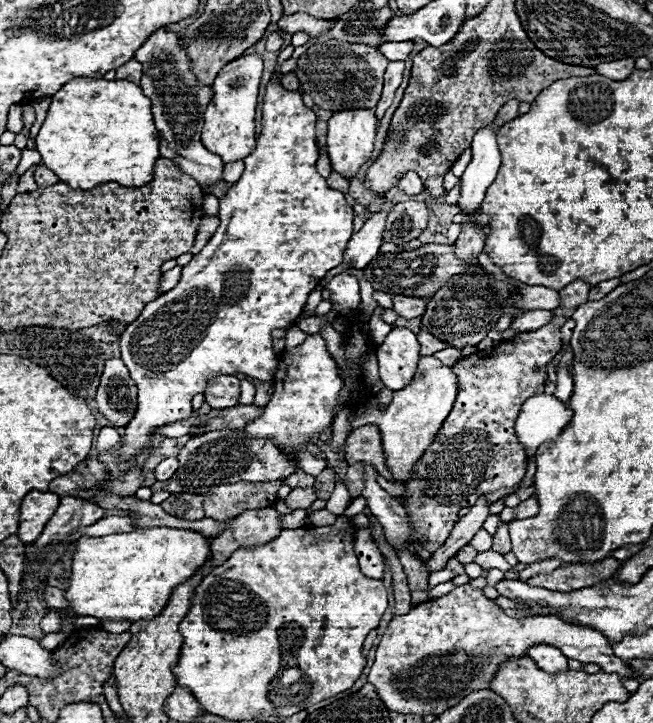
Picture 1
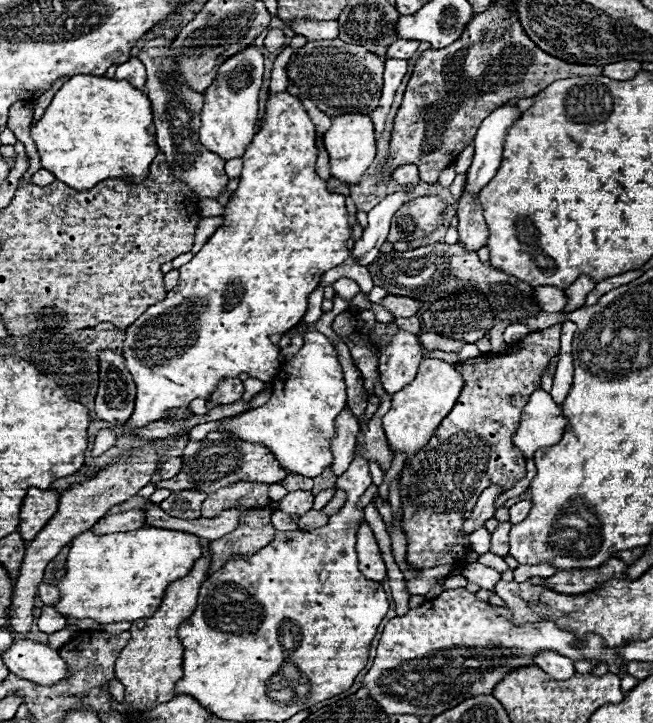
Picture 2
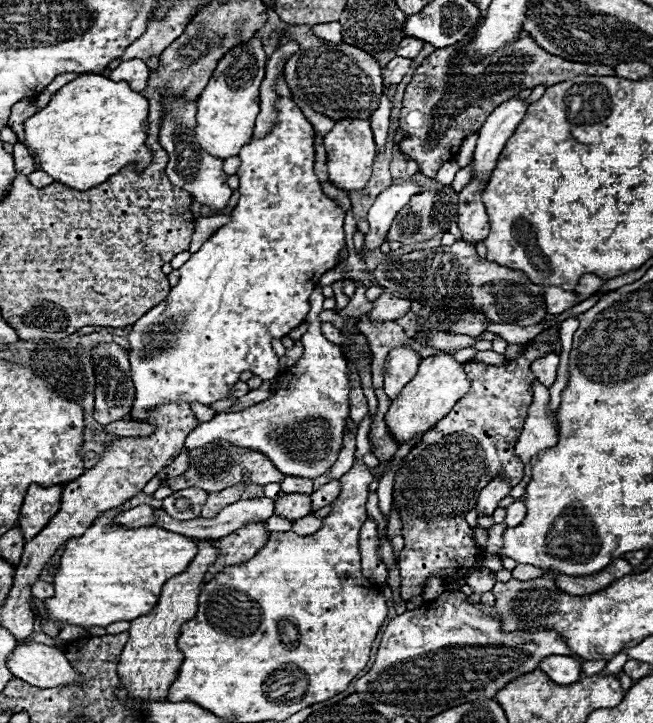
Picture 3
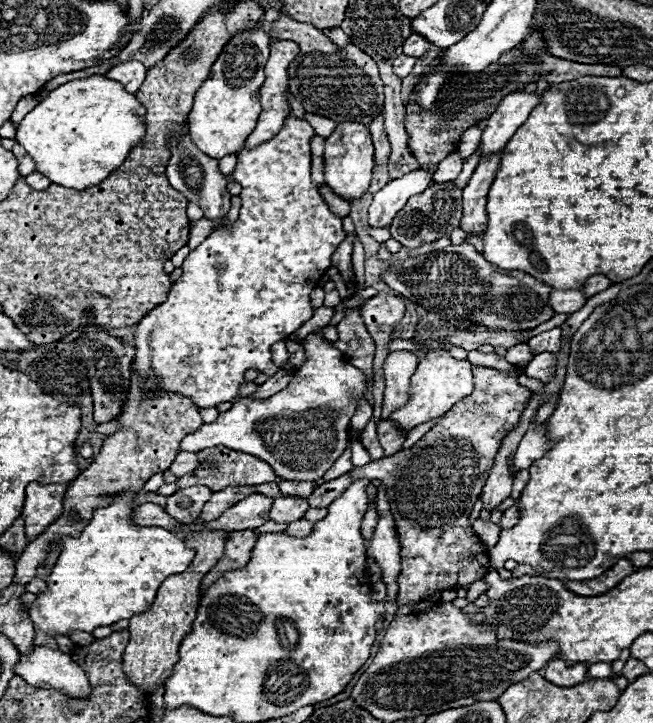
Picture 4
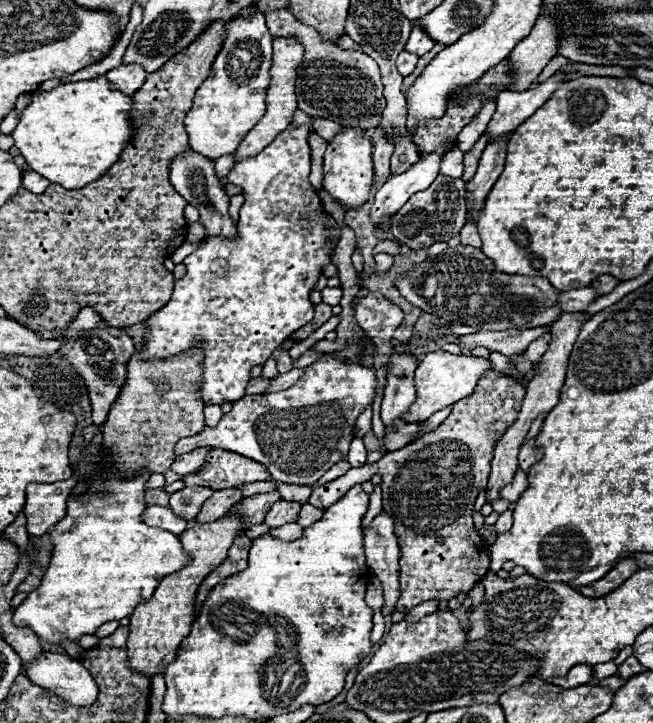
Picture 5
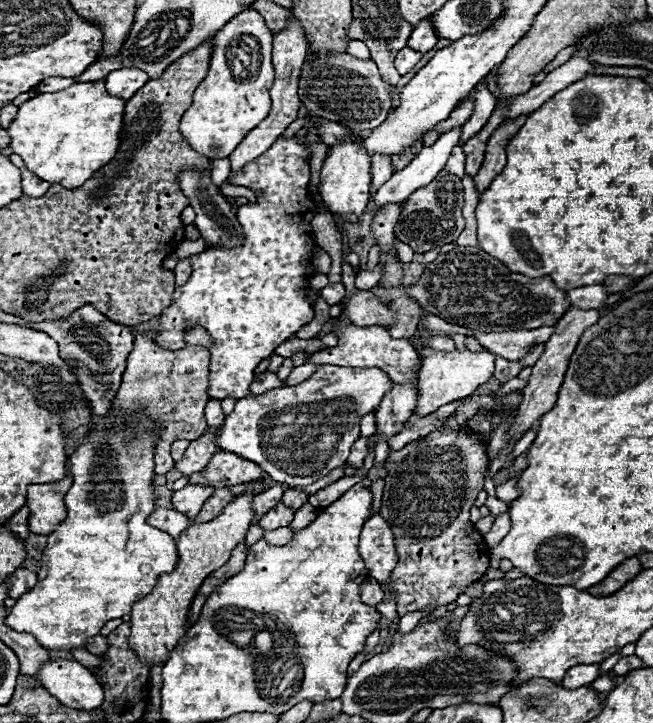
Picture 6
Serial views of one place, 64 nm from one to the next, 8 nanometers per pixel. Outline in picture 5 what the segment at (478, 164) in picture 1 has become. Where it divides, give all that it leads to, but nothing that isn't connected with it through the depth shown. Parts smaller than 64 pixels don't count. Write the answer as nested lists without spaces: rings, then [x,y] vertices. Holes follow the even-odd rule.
[[[556,74],[550,76],[546,82],[538,84],[536,88],[524,90],[524,92],[498,92],[498,108],[488,124],[490,130],[490,140],[504,136],[504,132],[510,132],[510,128],[514,130],[516,126],[520,126],[528,116],[532,116],[534,110],[538,110],[554,92],[560,84],[564,84],[566,80],[558,78]]]

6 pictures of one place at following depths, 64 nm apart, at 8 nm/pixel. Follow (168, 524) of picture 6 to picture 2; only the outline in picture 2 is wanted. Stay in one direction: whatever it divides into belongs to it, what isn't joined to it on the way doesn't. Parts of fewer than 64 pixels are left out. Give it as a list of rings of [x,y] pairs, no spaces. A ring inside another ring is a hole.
[[[134,508],[134,510],[128,510],[128,512],[104,516],[102,520],[98,520],[94,524],[92,530],[98,532],[98,534],[110,534],[110,532],[138,530],[142,526],[144,526],[144,510],[142,508]]]

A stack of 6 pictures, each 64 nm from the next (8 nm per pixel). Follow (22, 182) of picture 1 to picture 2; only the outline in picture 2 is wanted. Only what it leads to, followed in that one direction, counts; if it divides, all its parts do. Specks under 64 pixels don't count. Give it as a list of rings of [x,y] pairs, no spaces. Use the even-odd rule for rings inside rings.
[[[28,100],[17,101],[10,107],[8,114],[8,128],[16,134],[16,138],[25,146],[27,156],[30,158],[30,168],[23,175],[23,179],[32,184],[32,175],[42,168],[40,157],[35,143],[30,137],[30,122],[34,116],[34,106]]]

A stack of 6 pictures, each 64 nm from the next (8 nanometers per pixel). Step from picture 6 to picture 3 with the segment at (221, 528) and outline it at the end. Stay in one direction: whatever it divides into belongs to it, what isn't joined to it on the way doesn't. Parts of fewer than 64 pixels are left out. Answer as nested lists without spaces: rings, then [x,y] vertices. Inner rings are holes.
[[[196,540],[198,554],[192,560],[192,564],[186,568],[186,572],[176,574],[170,578],[160,592],[160,600],[154,606],[150,614],[144,614],[140,618],[134,618],[130,622],[130,640],[122,650],[120,662],[118,662],[118,674],[122,684],[128,688],[130,696],[142,702],[164,702],[168,696],[170,682],[178,676],[178,666],[182,664],[182,652],[176,646],[176,640],[180,636],[182,624],[194,618],[198,608],[198,596],[200,586],[204,580],[204,574],[208,572],[210,564],[214,564],[218,556],[218,548],[214,540]]]

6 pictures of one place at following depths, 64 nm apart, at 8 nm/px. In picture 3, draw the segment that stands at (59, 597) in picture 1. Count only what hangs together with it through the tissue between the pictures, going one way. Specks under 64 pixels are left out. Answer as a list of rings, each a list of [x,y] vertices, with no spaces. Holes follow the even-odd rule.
[[[38,580],[38,582],[30,588],[30,592],[32,592],[32,596],[36,596],[36,598],[40,598],[40,600],[44,600],[44,598],[52,598],[52,596],[54,596],[54,588],[52,588],[52,584],[42,582],[42,580]]]

